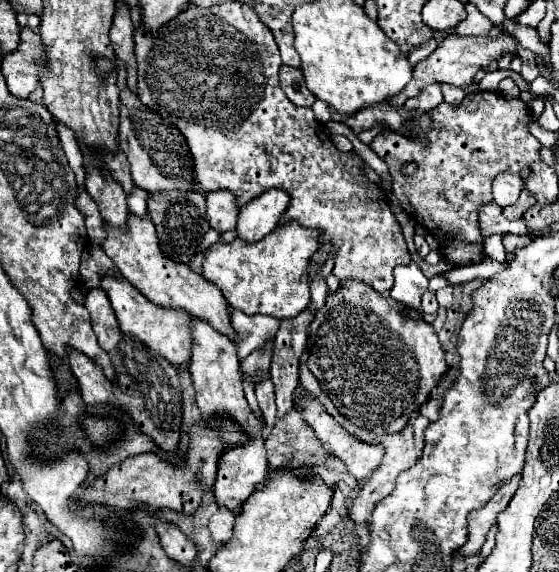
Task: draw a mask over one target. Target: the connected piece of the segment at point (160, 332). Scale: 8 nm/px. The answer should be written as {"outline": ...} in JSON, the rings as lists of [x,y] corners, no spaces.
{"outline":[[[105,274],[99,284],[109,302],[111,308],[115,310],[119,328],[123,332],[129,332],[137,336],[143,344],[159,352],[163,358],[167,358],[173,366],[187,366],[189,362],[189,352],[191,352],[191,332],[189,332],[189,314],[185,314],[179,308],[163,308],[153,302],[149,302],[137,288],[133,288],[123,276],[117,278],[113,274]]]}

